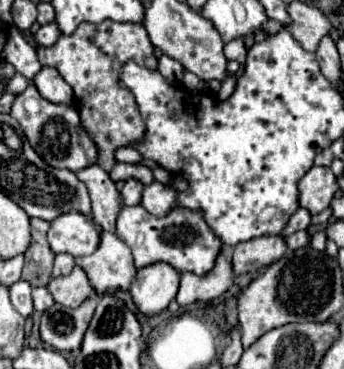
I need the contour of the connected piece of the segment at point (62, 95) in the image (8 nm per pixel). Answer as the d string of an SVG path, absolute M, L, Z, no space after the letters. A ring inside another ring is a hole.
M44 66L34 78L32 84L36 86L36 90L40 92L42 98L54 102L54 104L72 104L74 102L74 94L72 88L64 82L64 78L60 78L56 68L48 68Z

